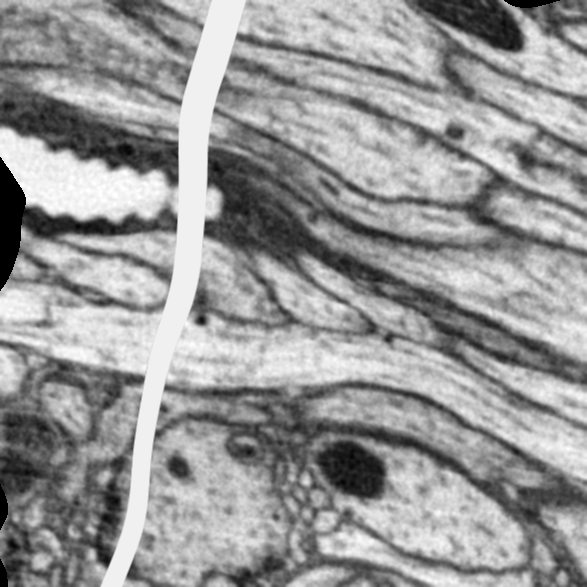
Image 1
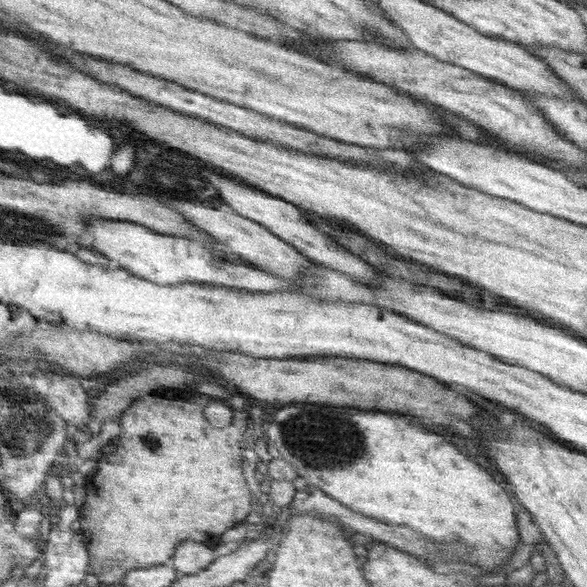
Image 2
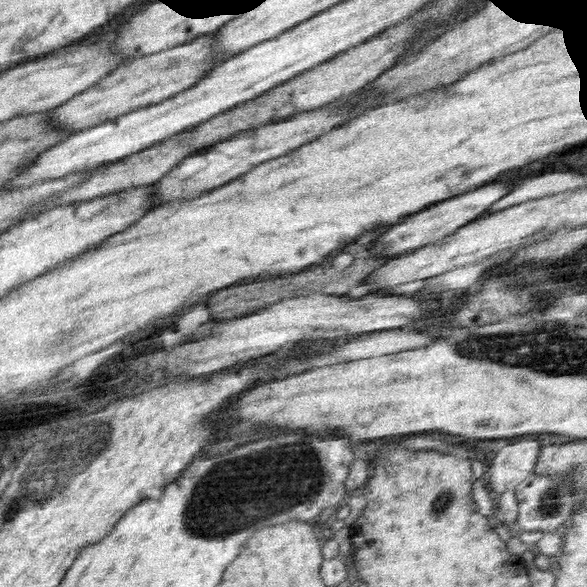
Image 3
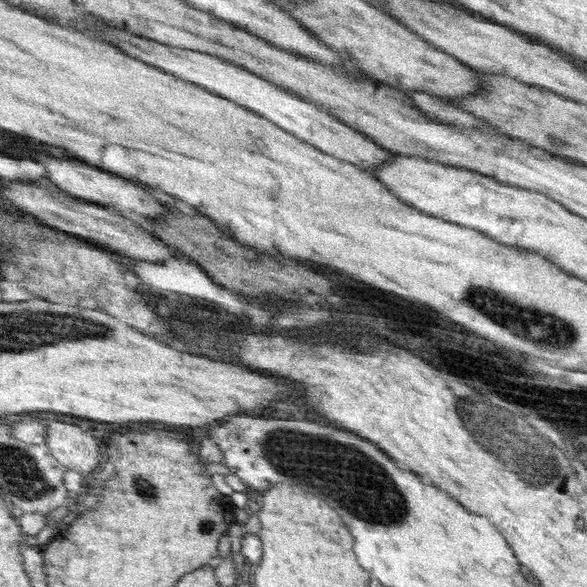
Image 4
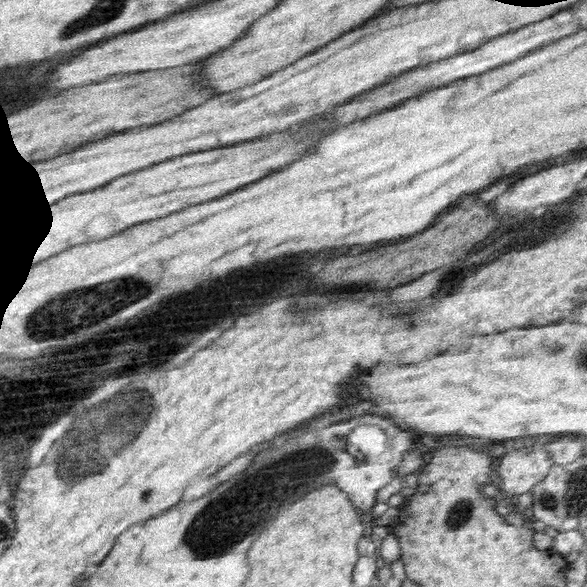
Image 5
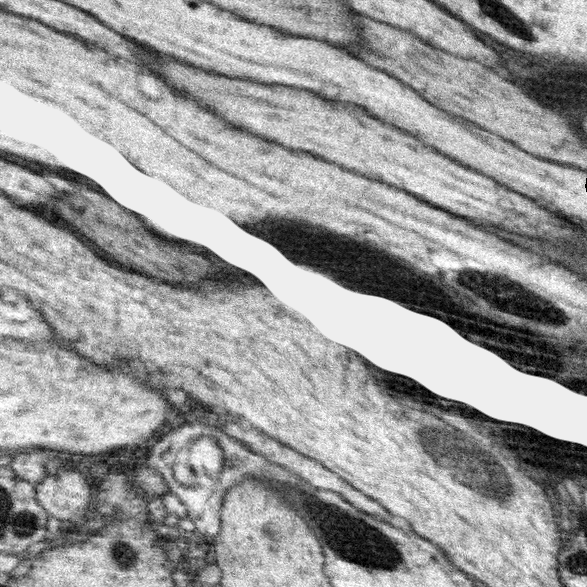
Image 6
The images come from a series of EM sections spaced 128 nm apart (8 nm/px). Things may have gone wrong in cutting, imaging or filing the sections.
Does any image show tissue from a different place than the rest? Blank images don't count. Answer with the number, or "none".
none

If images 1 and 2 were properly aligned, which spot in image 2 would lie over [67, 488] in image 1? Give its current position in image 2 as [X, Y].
[51, 461]

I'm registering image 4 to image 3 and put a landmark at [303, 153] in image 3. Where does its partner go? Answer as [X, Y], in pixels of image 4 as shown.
[264, 128]

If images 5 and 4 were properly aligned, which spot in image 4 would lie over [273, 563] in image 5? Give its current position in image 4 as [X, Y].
[332, 542]

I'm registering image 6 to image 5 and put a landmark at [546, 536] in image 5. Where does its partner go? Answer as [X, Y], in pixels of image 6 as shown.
[23, 562]

